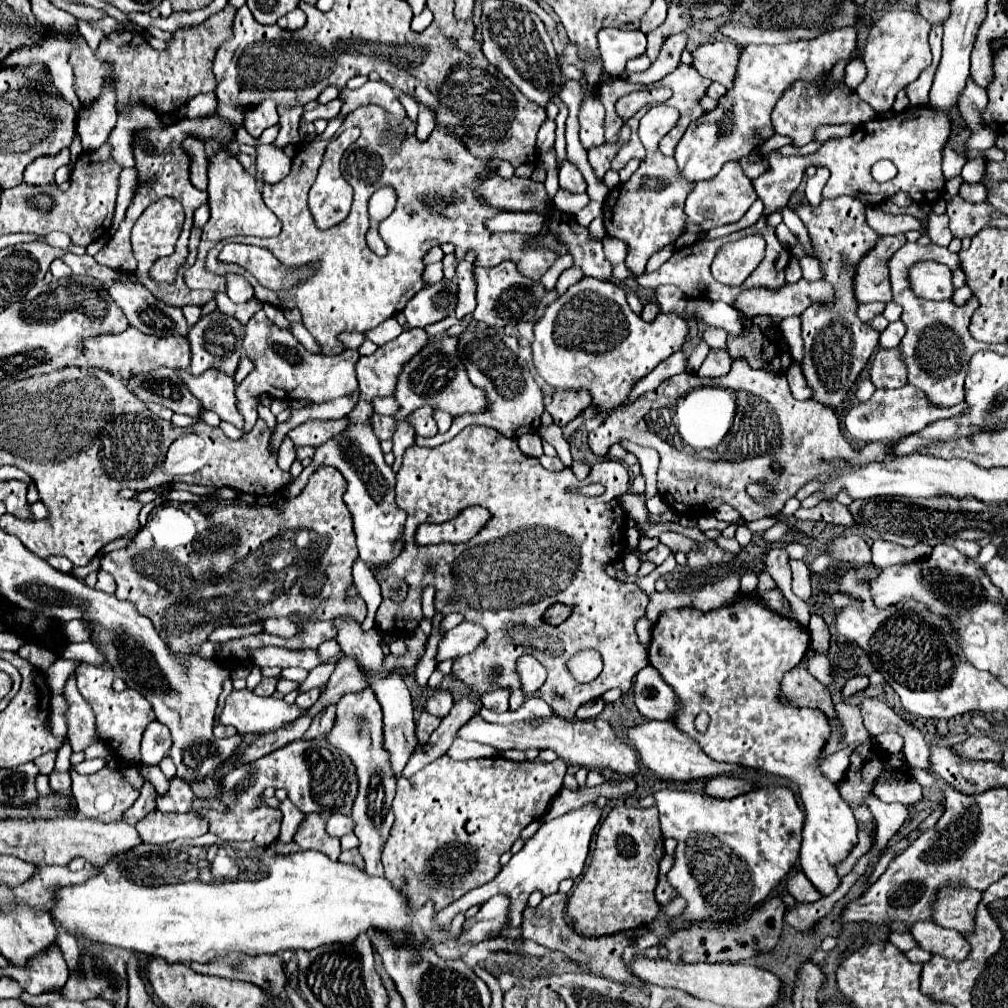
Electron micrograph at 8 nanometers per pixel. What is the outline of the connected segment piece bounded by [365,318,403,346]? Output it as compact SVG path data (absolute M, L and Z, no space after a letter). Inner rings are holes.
M387 318L387 320L381 322L377 328L367 330L367 332L365 332L365 338L369 338L371 342L375 342L377 346L381 346L381 344L387 344L387 342L391 342L393 338L397 338L401 332L403 332L403 326L401 326L395 318Z

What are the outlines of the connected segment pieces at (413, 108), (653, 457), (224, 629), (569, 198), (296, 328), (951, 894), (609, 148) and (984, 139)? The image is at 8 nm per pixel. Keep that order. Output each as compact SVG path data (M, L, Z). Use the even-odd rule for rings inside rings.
M399 94L399 100L401 100L401 104L405 106L405 110L407 110L407 116L413 120L413 122L417 122L417 114L419 114L419 106L417 106L417 102L415 102L415 98L411 98L409 94Z
M621 442L629 452L633 452L639 462L641 462L641 470L643 470L643 476L645 476L646 488L645 498L653 498L657 494L657 488L655 488L655 476L657 476L657 466L659 466L659 454L653 450L653 448L637 446L633 442Z
M249 624L249 626L219 626L209 636L209 640L211 642L229 642L229 640L243 638L243 636L249 636L249 634L259 634L261 630L263 630L261 624Z
M559 188L553 202L562 212L576 214L590 202L590 198L587 193L571 194Z
M293 324L293 336L303 344L307 346L307 350L315 352L315 354L321 354L321 346L315 342L315 338L311 338L311 334L303 328L303 324Z
M957 886L941 888L937 902L933 904L933 920L943 928L953 928L963 936L969 936L973 934L979 900L981 892L977 890L961 890Z
M603 144L599 148L589 150L589 164L591 164L597 180L603 180L605 172L611 168L611 160L617 154L617 150L619 150L619 144L617 146L615 144Z
M984 126L978 131L972 131L967 145L970 149L989 149L995 145L998 134L995 134L993 130Z

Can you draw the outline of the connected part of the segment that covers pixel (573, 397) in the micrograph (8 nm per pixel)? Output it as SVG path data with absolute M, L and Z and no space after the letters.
M557 390L553 394L553 402L547 406L547 412L553 416L553 422L557 426L565 426L589 404L591 398L587 390Z

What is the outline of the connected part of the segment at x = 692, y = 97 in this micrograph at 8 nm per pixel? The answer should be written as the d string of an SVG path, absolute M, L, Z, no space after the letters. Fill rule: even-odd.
M679 64L669 76L659 80L655 86L669 86L673 90L673 98L667 102L681 112L677 126L659 142L659 150L665 156L673 156L673 148L685 134L687 126L705 114L701 106L701 98L705 96L705 88L709 88L709 80L703 78L693 66Z

